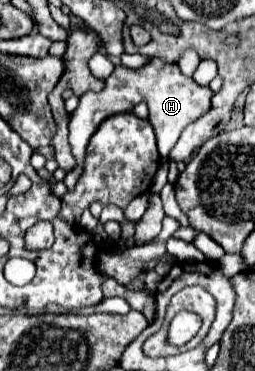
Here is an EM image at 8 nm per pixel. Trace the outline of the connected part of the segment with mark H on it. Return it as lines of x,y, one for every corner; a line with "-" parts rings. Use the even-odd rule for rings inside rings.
151,57
149,63
145,63
139,69
129,69
125,65
115,67
115,71
105,79
105,87
101,91
87,91
85,95
81,95
79,107
71,113
69,145
73,149
75,159
77,159
77,167
65,175
63,183
67,185
67,189
71,189
75,185
75,181
81,175
85,147
87,147
91,135
95,133
95,129
99,127
99,123
103,119
107,119
109,115
115,115
115,113
121,113
121,111
131,111
131,107
135,103
141,103
141,101
147,103
149,121
151,121
151,125
155,129
155,135
157,135
159,155
163,159
167,159
167,155
175,147
181,131
189,123
197,121
199,117
203,117
211,109
213,95
215,93
207,85
197,85
191,77
185,77
175,63
167,63
161,57

